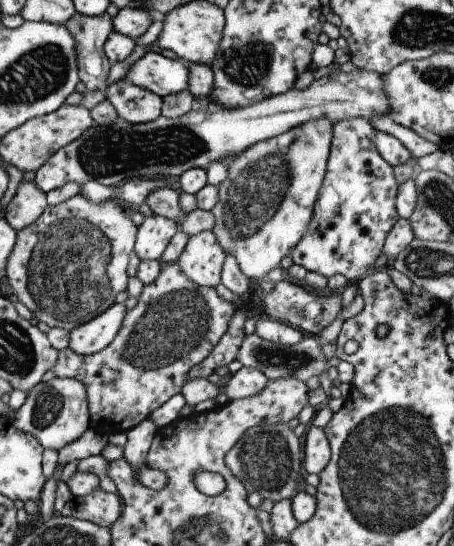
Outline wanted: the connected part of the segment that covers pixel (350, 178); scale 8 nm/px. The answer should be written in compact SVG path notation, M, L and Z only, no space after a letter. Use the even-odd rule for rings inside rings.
M363 117L333 124L322 185L306 231L289 251L292 264L325 278L341 274L349 281L361 279L373 270L387 231L398 219L394 203L398 186L392 166L375 148L375 135L376 130Z

